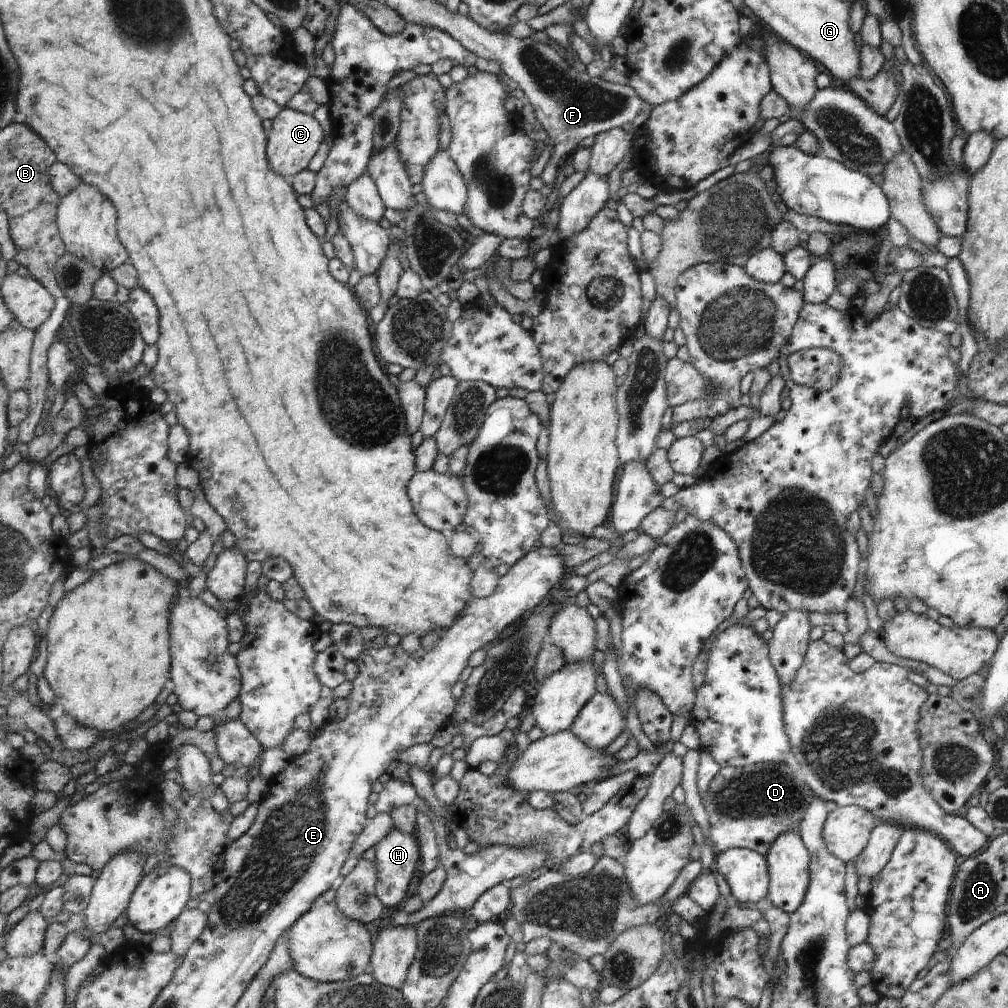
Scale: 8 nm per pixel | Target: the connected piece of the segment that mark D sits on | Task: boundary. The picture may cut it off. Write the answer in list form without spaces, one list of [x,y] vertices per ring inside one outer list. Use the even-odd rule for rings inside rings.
[[[752,763],[745,767],[722,766],[710,781],[708,796],[702,800],[710,822],[710,843],[716,852],[735,848],[750,849],[764,855],[770,850],[775,838],[788,831],[799,834],[805,810],[813,792],[790,763]]]

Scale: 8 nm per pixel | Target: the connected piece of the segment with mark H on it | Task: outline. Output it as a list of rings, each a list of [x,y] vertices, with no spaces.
[[[396,827],[384,837],[382,842],[375,846],[376,863],[380,875],[379,895],[387,907],[394,906],[396,908],[406,900],[410,884],[412,884],[416,872],[420,869],[423,862],[423,850],[421,844],[418,844],[418,840],[416,840],[417,837],[418,834],[413,835]]]

